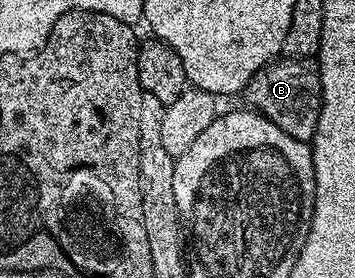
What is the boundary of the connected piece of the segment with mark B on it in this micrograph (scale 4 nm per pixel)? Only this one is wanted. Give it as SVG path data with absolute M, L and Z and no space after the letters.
M278 58L265 64L245 87L244 103L274 122L284 133L310 143L318 126L321 109L321 78L316 65L301 58Z

